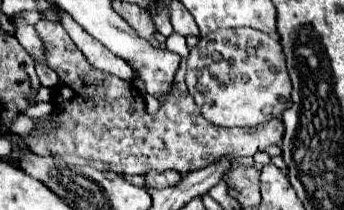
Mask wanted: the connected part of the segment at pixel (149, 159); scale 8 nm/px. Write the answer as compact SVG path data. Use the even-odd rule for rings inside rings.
M41 19L35 25L35 31L39 33L39 39L43 41L49 67L59 75L59 83L61 83L61 85L57 83L55 99L53 99L53 105L55 105L53 115L57 121L57 129L51 131L51 127L45 127L41 121L45 121L47 117L41 117L35 121L35 131L21 135L25 145L37 155L51 155L51 157L63 159L67 163L91 165L99 171L113 171L119 175L145 175L147 171L167 171L167 169L173 169L179 173L189 173L193 169L201 169L205 165L211 165L213 161L221 159L223 155L233 155L233 157L247 157L249 155L249 157L253 157L257 151L265 151L267 147L277 145L283 139L285 127L277 119L271 119L267 125L257 125L255 129L217 127L217 125L203 119L195 101L187 101L187 99L165 101L165 115L149 115L145 109L143 97L131 85L131 81L111 77L111 75L91 67L89 61L85 59L85 55L71 41L71 37L67 35L67 31L63 29L61 23Z

